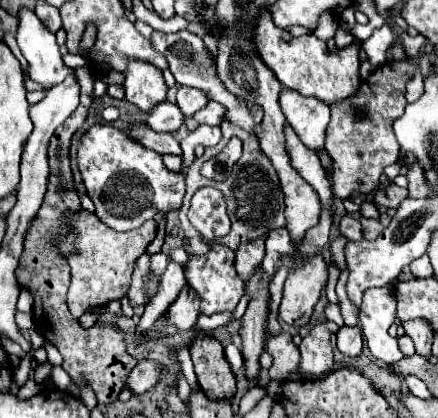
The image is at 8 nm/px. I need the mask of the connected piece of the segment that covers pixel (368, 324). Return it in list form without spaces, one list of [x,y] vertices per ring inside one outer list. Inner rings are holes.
[[[393,286],[369,288],[363,292],[363,304],[359,306],[361,330],[367,336],[371,354],[387,364],[403,360],[403,352],[397,346],[397,338],[389,336],[389,326],[395,322],[395,298]]]

